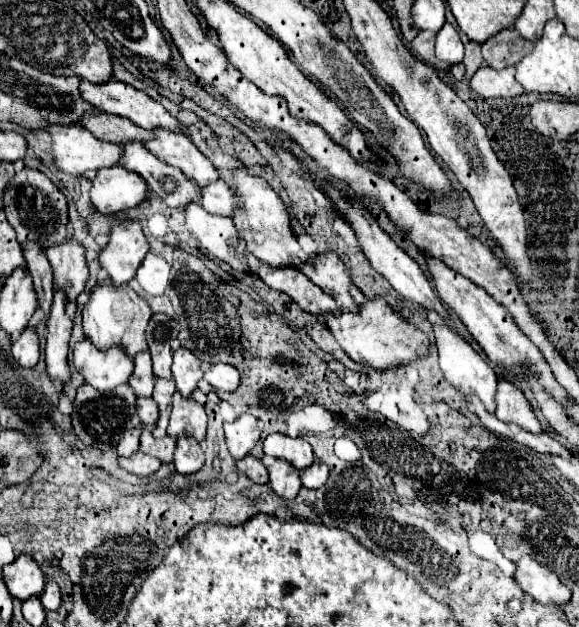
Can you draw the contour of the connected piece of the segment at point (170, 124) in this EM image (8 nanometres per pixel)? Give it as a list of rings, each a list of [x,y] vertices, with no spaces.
[[[82,80],[82,86],[80,86],[80,92],[84,96],[86,102],[90,102],[94,108],[106,112],[106,114],[116,114],[116,116],[124,116],[128,120],[132,120],[136,126],[140,128],[146,128],[146,130],[156,130],[156,128],[164,128],[164,130],[170,130],[170,132],[182,132],[188,136],[188,128],[184,124],[180,124],[172,114],[168,114],[168,110],[152,100],[146,92],[142,90],[136,90],[132,88],[130,84],[124,84],[124,82],[118,82],[118,80],[112,80],[108,84],[92,84],[88,80]]]

